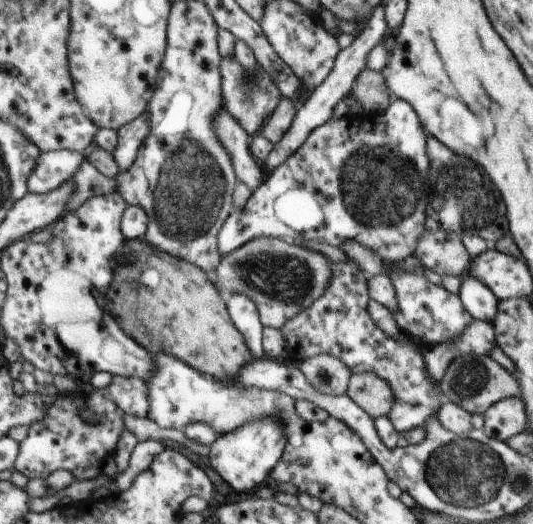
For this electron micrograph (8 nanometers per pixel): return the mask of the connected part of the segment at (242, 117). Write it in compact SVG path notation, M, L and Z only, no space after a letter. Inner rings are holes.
M233 56L220 59L220 72L222 75L222 96L224 109L227 110L239 125L251 136L260 133L264 123L271 117L278 106L282 93L279 91L273 78L257 63L252 70L244 68Z

